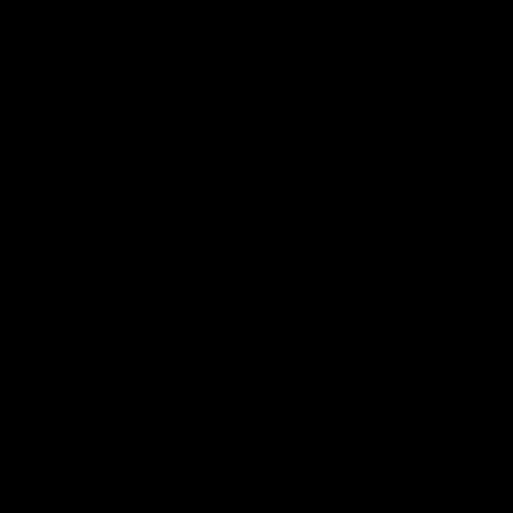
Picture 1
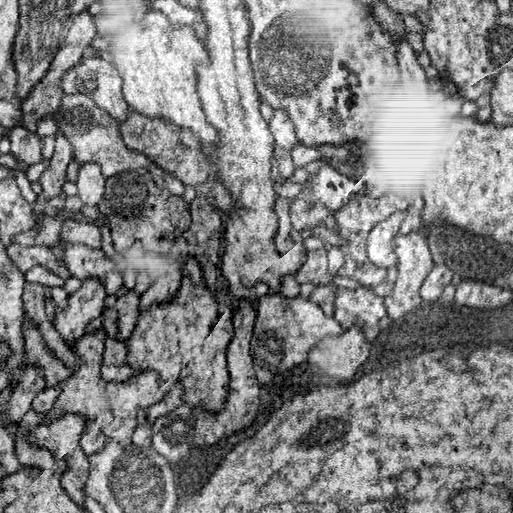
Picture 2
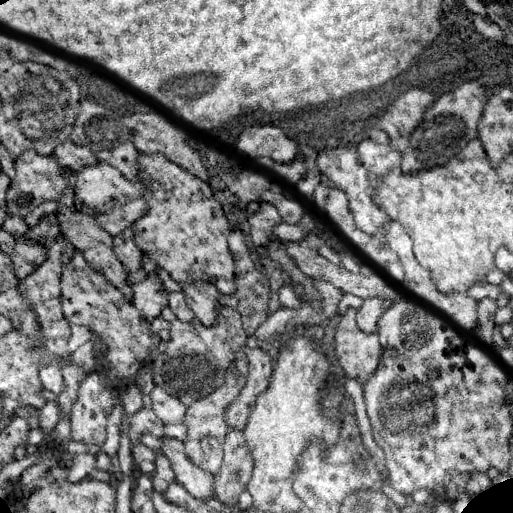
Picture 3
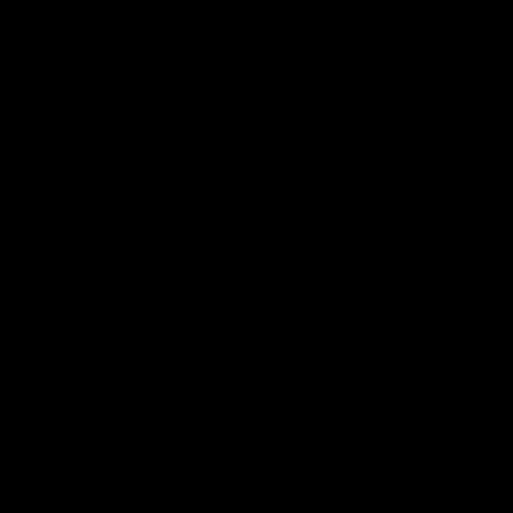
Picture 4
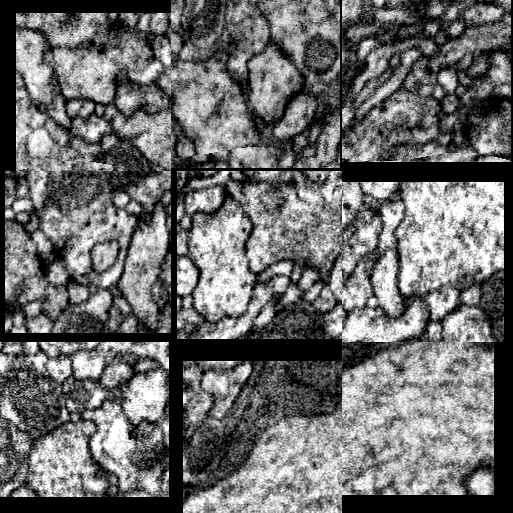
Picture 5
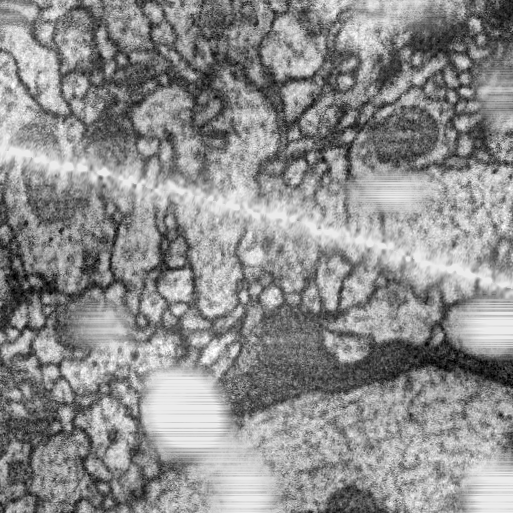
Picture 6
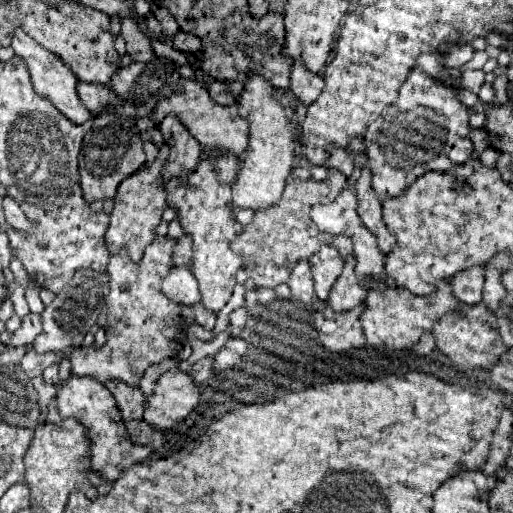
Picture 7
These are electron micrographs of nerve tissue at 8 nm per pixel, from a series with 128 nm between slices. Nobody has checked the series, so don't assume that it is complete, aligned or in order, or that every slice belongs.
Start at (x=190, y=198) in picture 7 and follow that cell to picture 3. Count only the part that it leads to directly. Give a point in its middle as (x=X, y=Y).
(x=184, y=230)

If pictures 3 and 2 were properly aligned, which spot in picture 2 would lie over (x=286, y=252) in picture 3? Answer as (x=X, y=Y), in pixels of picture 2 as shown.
(x=259, y=246)

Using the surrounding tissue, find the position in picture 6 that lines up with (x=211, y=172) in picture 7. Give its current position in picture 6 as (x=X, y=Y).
(x=201, y=173)

